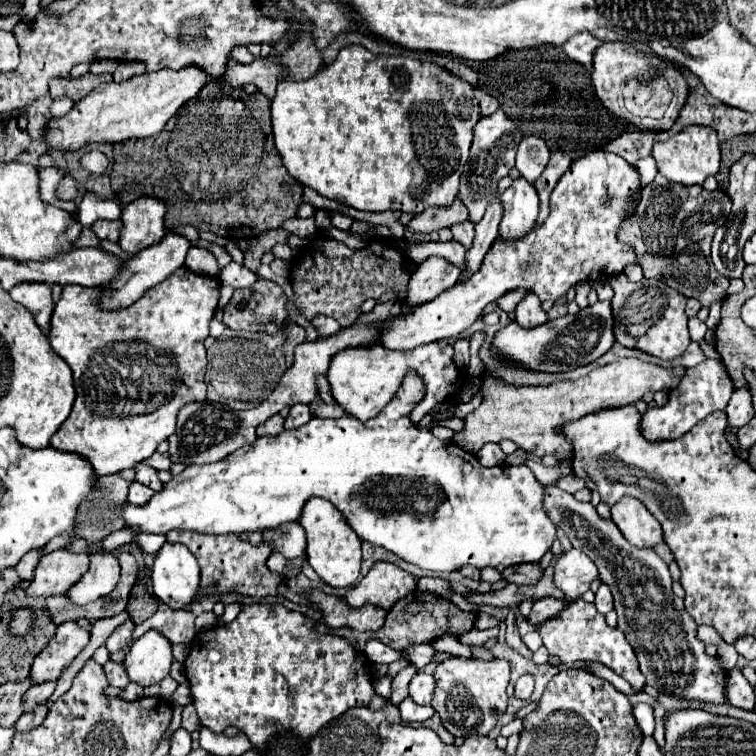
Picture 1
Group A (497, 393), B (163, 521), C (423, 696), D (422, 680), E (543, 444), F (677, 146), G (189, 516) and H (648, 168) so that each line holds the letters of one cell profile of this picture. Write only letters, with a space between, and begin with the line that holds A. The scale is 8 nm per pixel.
A E
B G
C D
F
H

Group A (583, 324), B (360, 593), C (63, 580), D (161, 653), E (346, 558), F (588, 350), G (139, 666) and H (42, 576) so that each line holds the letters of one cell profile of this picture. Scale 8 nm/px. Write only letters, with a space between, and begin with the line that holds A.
A F
B
C H
D G
E

